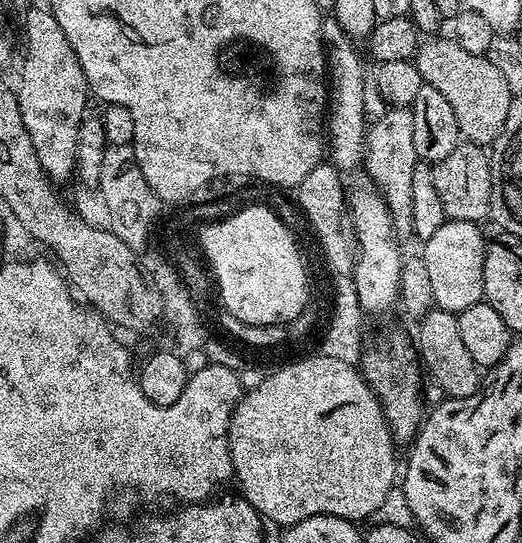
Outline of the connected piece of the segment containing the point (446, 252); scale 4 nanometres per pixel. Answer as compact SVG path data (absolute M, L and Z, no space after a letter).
M448 220L437 228L434 236L429 236L422 243L421 257L429 272L433 300L438 309L459 315L465 308L473 308L473 304L483 301L483 265L487 242L479 230L482 229L473 222Z

